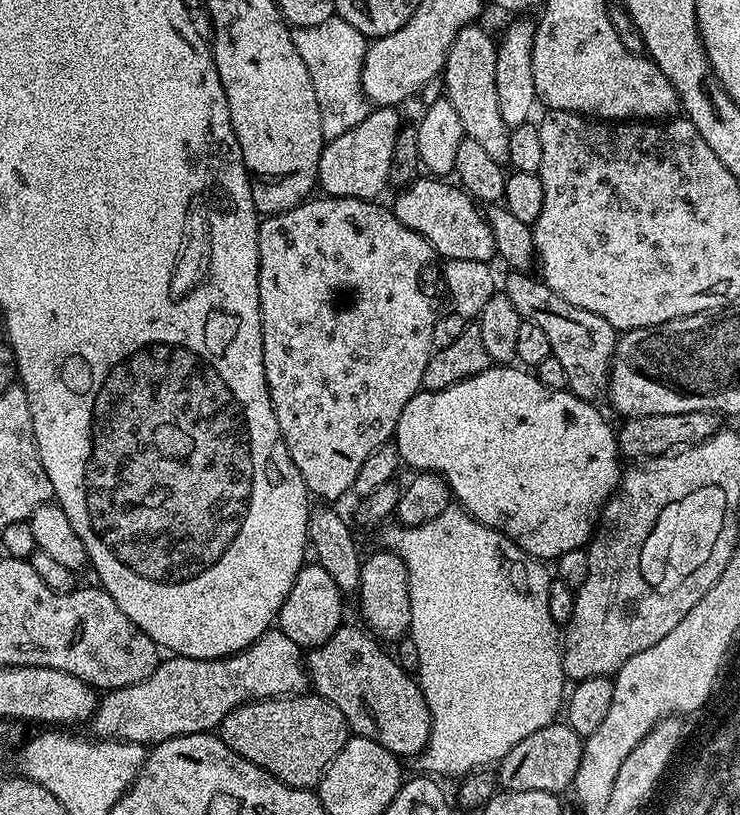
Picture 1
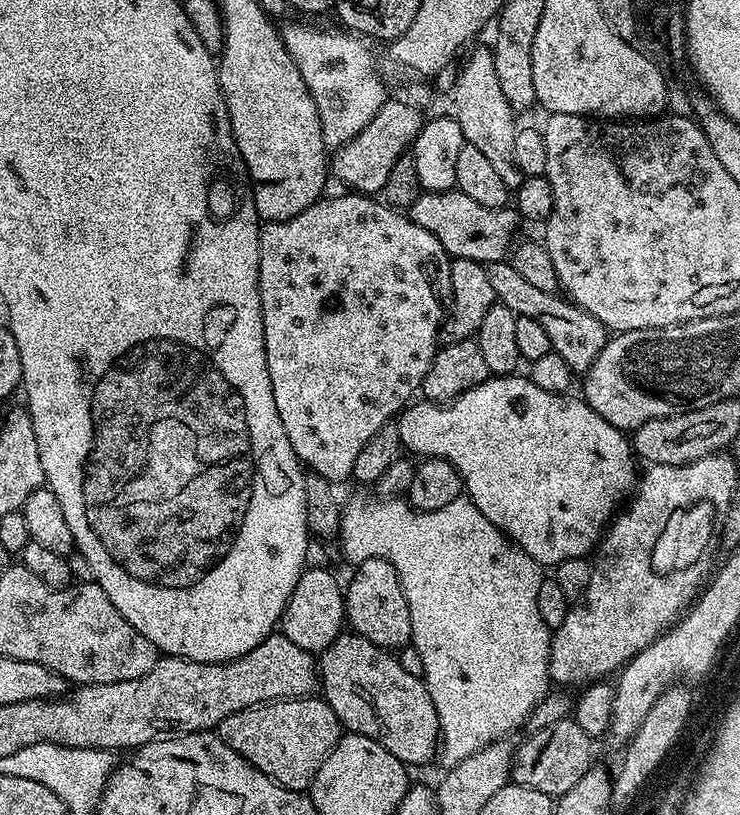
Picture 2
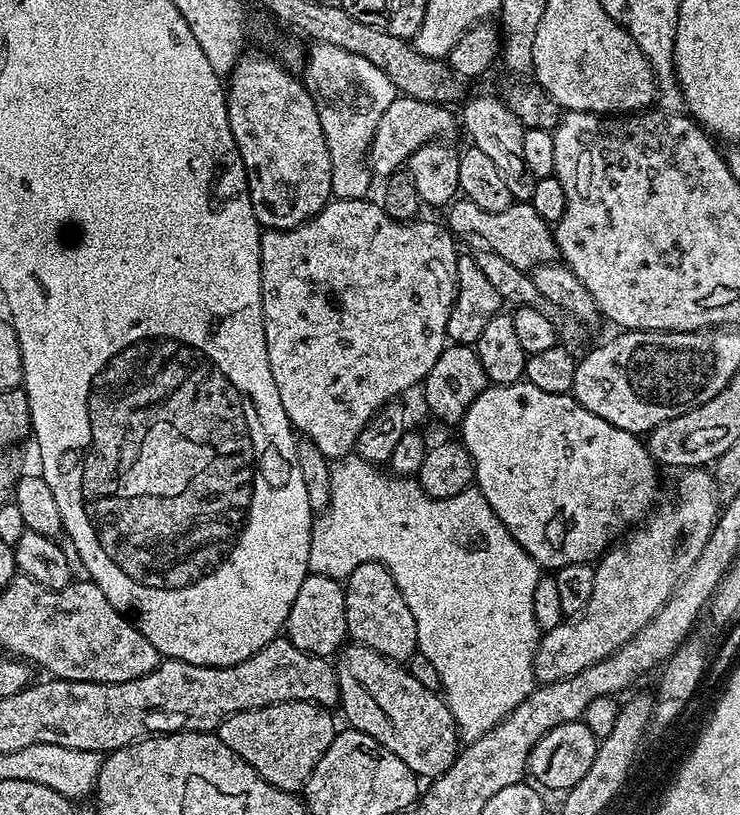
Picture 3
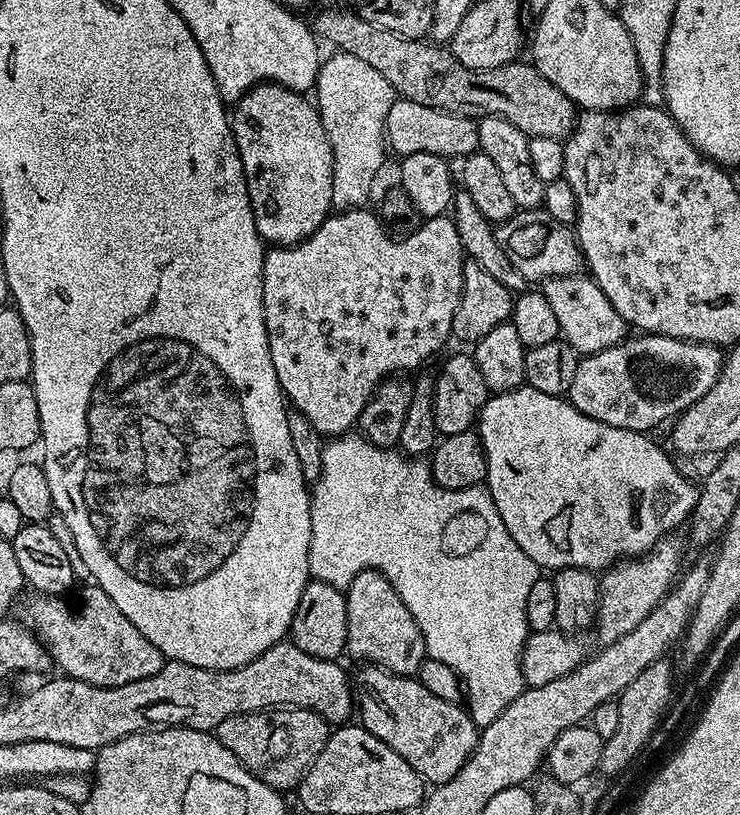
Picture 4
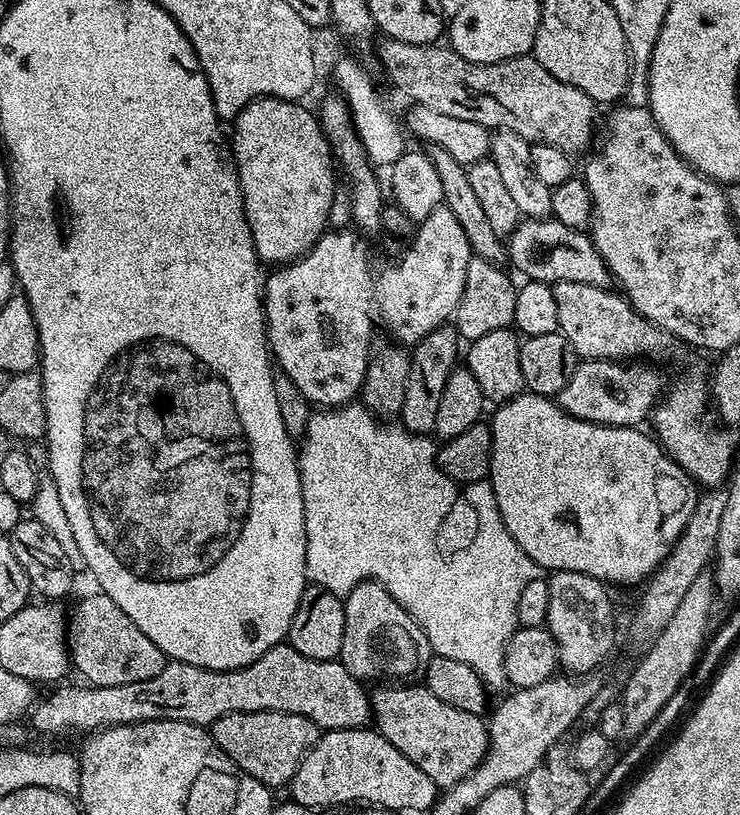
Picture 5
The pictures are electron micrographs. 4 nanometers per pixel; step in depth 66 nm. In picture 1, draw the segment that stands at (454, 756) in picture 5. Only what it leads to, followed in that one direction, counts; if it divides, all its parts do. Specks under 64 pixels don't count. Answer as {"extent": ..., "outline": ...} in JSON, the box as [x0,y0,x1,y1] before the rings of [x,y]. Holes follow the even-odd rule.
{"extent":[307,623,430,758],"outline":[[[345,623],[330,639],[307,653],[310,688],[342,710],[355,735],[386,746],[398,758],[415,758],[428,746],[430,710],[419,683],[380,647],[381,641],[363,627]]]}

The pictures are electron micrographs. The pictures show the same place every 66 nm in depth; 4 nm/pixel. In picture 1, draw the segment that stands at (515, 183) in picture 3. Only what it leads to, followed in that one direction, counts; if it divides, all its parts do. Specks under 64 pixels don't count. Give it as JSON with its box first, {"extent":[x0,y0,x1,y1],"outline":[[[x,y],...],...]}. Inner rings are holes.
{"extent":[442,26,509,164],"outline":[[[469,26],[460,31],[448,51],[444,63],[442,79],[446,98],[458,110],[462,118],[465,136],[474,138],[489,152],[494,162],[508,164],[509,129],[502,122],[498,111],[498,86],[494,86],[494,62],[496,61],[497,41],[492,40],[480,29],[480,26]]]}

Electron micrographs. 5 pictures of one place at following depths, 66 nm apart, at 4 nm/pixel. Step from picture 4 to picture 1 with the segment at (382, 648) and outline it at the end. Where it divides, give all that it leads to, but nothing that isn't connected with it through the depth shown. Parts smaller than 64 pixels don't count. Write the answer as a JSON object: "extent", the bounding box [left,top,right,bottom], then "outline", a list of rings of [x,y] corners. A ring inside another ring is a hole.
{"extent":[360,550,412,642],"outline":[[[379,550],[360,565],[360,616],[363,627],[381,641],[395,642],[409,635],[412,627],[410,618],[410,586],[406,562],[397,552]]]}

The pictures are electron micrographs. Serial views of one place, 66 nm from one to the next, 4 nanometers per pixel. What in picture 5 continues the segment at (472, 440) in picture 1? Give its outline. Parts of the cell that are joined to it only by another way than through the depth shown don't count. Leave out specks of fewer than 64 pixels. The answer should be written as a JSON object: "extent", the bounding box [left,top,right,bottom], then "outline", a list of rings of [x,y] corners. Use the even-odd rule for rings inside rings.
{"extent":[490,394,698,585],"outline":[[[521,394],[501,403],[500,408],[490,419],[492,430],[492,470],[490,483],[492,493],[498,502],[498,510],[502,514],[502,522],[506,530],[510,530],[512,543],[517,544],[541,569],[552,572],[577,572],[590,574],[594,578],[604,581],[605,585],[636,584],[647,581],[652,573],[663,564],[664,559],[672,553],[672,548],[678,542],[690,514],[694,510],[698,499],[698,488],[691,478],[670,459],[667,452],[651,435],[648,436],[636,426],[627,428],[612,428],[609,424],[591,424],[579,420],[561,410],[555,399],[546,396]]]}

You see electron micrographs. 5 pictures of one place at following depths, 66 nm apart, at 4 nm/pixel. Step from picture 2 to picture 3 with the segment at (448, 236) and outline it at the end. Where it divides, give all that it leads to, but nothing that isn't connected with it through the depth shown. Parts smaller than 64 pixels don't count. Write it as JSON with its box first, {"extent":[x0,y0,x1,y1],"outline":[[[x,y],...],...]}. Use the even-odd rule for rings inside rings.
{"extent":[446,198,558,270],"outline":[[[457,198],[447,205],[446,212],[446,227],[453,236],[473,236],[474,239],[481,240],[484,243],[481,245],[487,251],[502,254],[510,266],[531,270],[557,259],[558,249],[553,229],[545,220],[538,218],[538,210],[534,210],[531,202],[514,202],[506,210],[487,212],[482,210],[482,206],[474,206],[474,202]]]}

